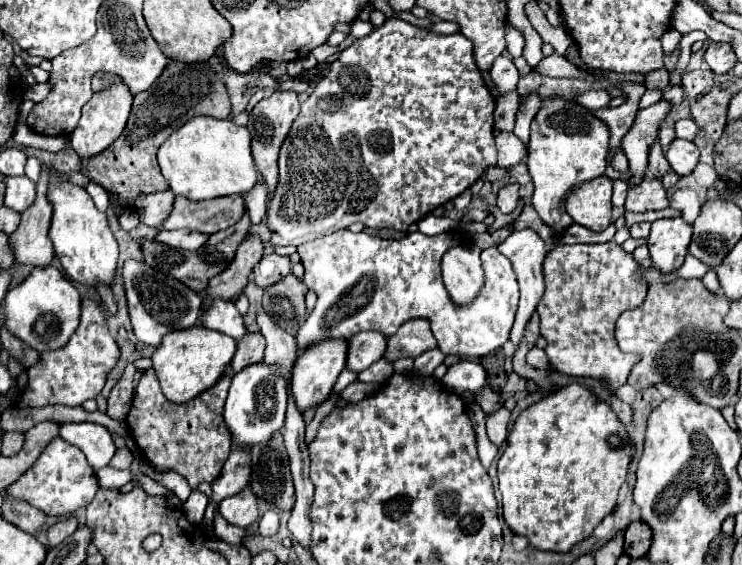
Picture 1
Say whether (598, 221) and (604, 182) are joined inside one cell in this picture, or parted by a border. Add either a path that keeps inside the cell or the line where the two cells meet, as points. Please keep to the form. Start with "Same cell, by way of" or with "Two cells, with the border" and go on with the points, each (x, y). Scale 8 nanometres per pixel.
Same cell, by way of (599, 202)

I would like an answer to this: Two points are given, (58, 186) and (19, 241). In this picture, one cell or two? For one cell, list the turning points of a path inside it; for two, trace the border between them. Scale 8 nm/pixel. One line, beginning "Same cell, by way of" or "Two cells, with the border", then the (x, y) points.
Two cells, with the border (50, 169), (47, 199), (53, 206), (53, 214), (51, 226), (49, 227), (49, 239), (53, 243), (56, 256)

